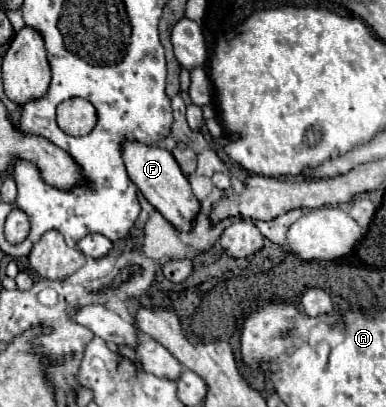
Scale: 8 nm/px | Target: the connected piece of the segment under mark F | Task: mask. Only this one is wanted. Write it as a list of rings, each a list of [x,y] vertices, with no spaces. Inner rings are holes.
[[[124,141],[122,159],[124,159],[130,181],[142,191],[146,201],[150,205],[154,205],[154,209],[158,209],[174,227],[178,227],[182,231],[190,231],[192,219],[196,217],[200,203],[192,195],[188,177],[182,173],[182,169],[174,161],[172,153],[166,149],[160,149],[158,145],[144,145],[140,141]]]

